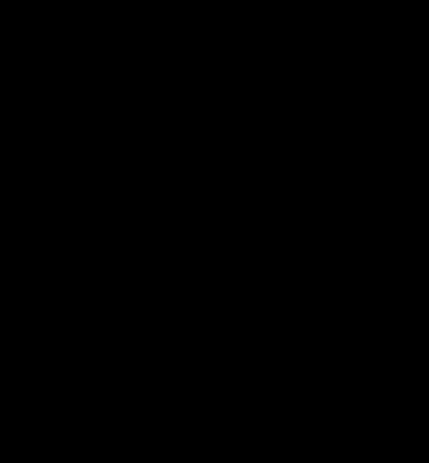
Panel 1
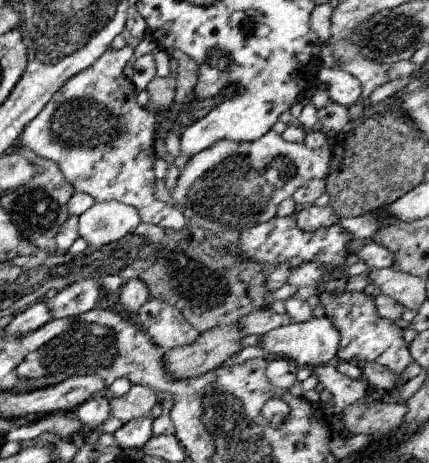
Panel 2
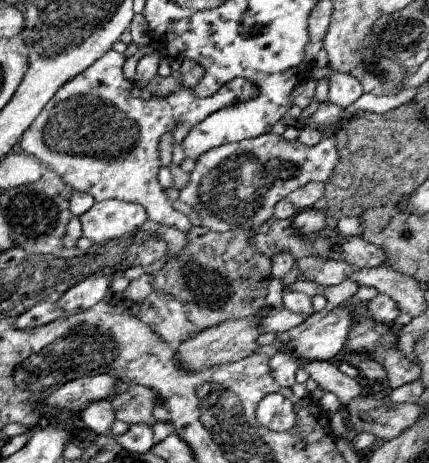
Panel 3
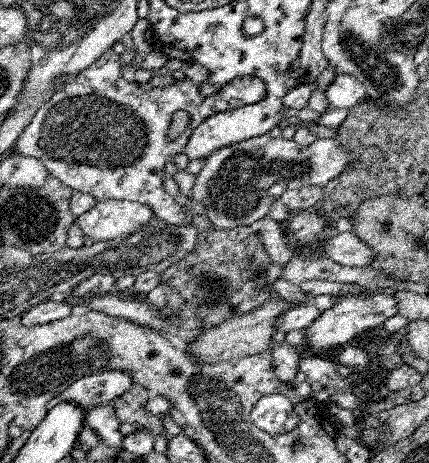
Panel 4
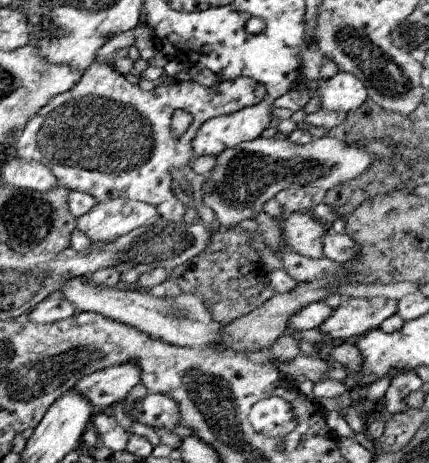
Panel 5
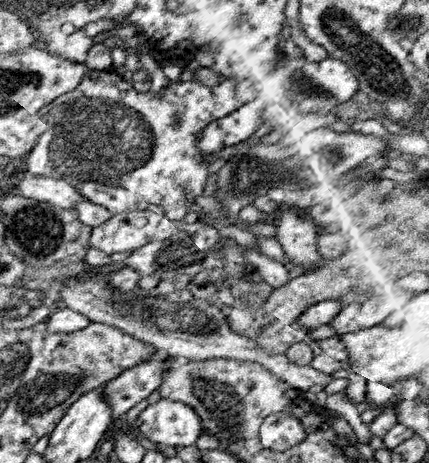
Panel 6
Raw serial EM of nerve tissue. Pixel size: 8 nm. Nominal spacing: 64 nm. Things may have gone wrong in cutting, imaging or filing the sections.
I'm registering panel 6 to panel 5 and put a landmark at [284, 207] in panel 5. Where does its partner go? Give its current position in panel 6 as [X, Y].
[280, 207]

